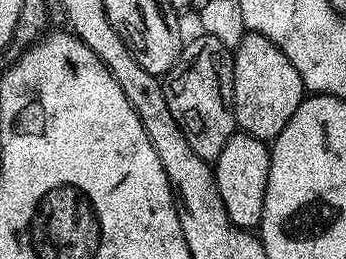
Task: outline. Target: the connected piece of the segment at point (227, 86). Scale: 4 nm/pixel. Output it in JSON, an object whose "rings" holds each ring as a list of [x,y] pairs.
{"rings":[[[197,34],[193,41],[182,47],[179,58],[174,62],[163,80],[165,97],[167,98],[167,110],[179,122],[179,130],[183,130],[183,138],[187,138],[191,150],[199,154],[199,158],[213,162],[227,146],[227,142],[235,134],[237,120],[233,116],[233,52],[219,38]]]}

